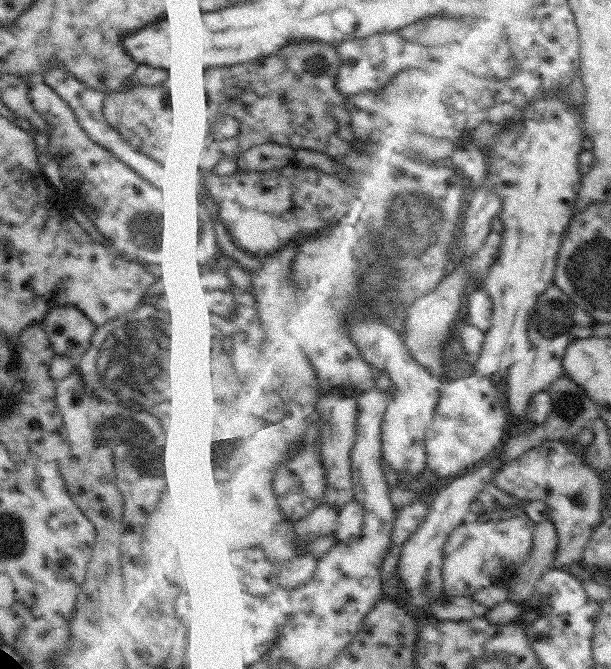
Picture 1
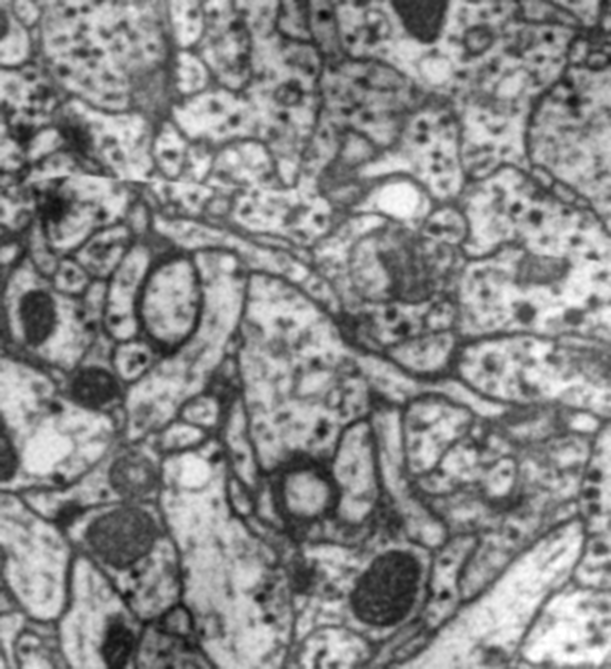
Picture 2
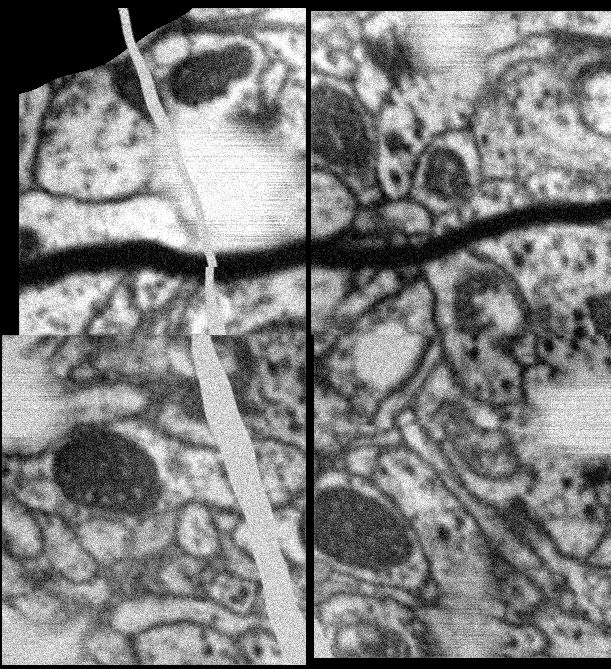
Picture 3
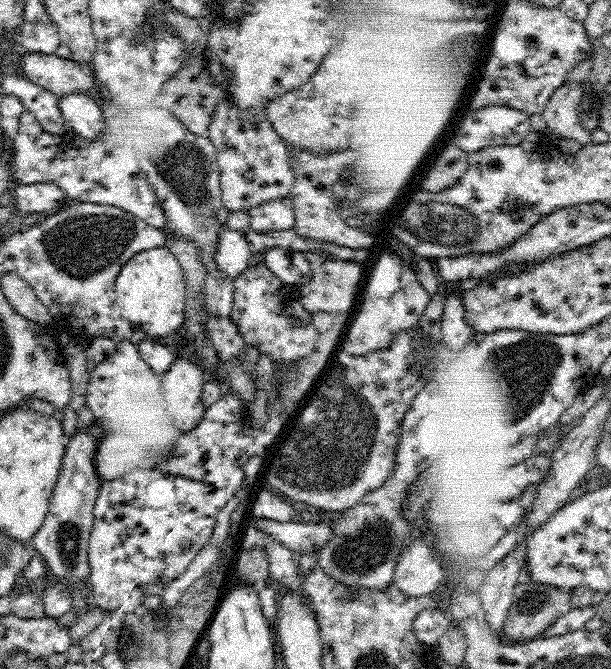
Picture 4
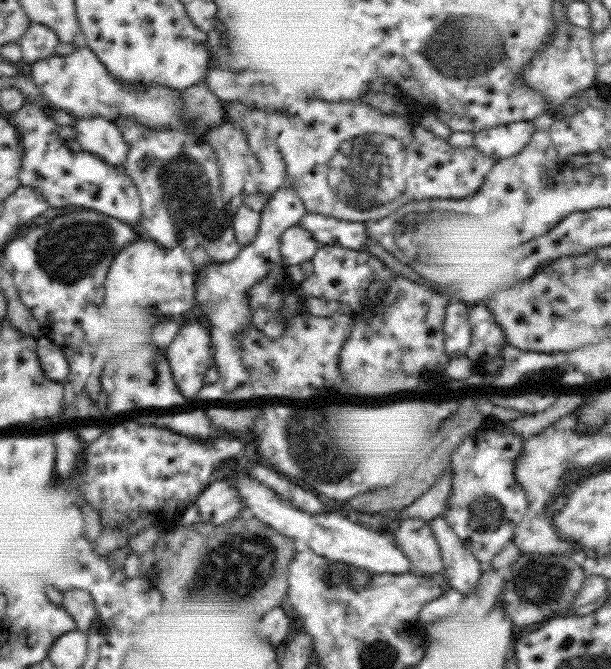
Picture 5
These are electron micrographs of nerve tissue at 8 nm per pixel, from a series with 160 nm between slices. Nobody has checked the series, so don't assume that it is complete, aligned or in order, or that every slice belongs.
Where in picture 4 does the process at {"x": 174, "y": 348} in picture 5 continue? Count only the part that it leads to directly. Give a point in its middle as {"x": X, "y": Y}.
{"x": 184, "y": 386}

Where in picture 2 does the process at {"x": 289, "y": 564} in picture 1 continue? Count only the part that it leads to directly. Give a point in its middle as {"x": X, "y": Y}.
{"x": 192, "y": 75}

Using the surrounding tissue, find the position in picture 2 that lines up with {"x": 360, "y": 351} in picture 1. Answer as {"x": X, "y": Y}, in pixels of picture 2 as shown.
{"x": 274, "y": 344}

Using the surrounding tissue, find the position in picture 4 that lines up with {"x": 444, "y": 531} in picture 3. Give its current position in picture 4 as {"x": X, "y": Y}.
{"x": 546, "y": 313}

